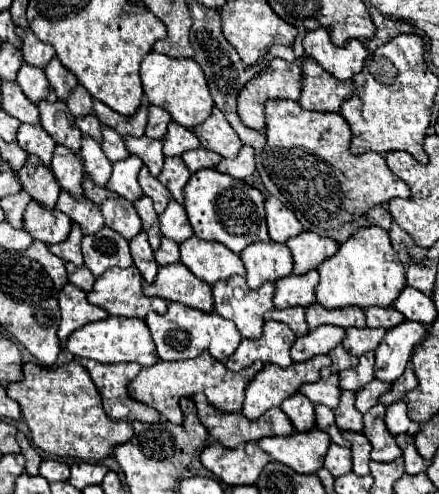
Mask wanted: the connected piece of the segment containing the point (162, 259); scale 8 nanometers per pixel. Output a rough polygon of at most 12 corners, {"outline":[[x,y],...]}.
{"outline":[[161,238],[155,252],[159,266],[179,262],[179,244]]}

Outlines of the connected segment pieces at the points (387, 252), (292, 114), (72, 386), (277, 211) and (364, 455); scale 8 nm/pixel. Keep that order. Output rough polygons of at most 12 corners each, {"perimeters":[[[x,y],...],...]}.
{"perimeters":[[[379,226],[317,266],[327,310],[391,306],[405,268]],[[269,100],[263,166],[313,226],[411,196],[341,114]],[[79,362],[7,386],[43,452],[99,462],[133,438]],[[275,196],[265,200],[269,236],[287,242],[303,230]],[[353,434],[353,472],[369,474],[371,444],[363,434]]]}

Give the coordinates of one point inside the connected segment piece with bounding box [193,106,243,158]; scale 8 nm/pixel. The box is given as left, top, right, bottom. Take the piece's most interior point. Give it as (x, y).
(215, 134)

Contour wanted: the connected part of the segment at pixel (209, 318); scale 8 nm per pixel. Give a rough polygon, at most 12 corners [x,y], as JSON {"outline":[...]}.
{"outline":[[169,302],[145,322],[161,360],[209,350],[225,362],[241,342],[217,312]]}

